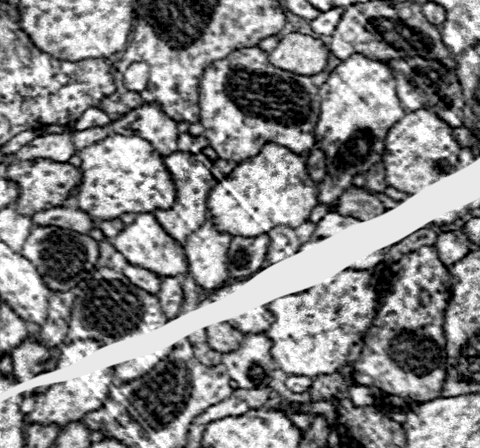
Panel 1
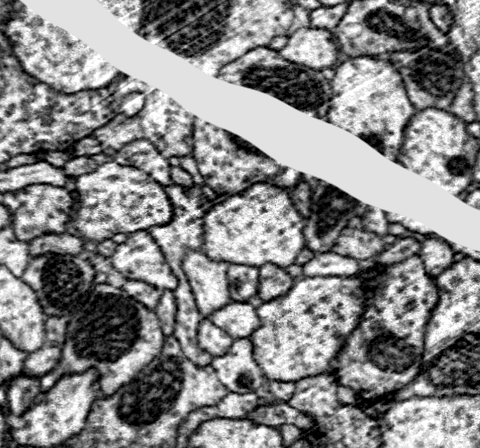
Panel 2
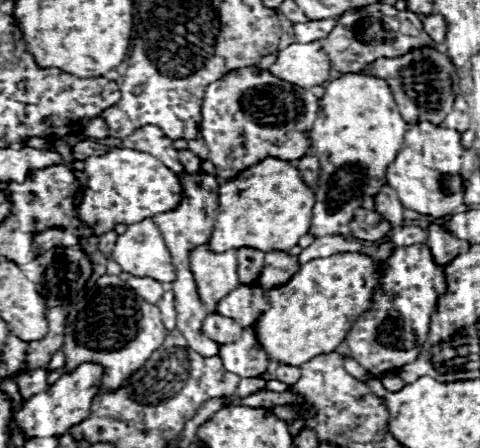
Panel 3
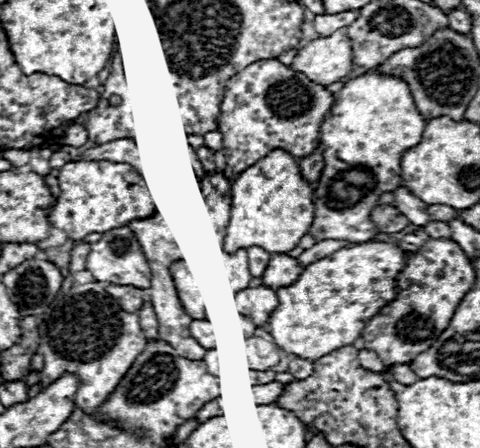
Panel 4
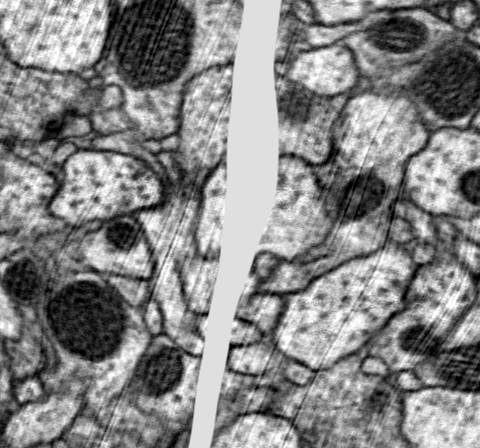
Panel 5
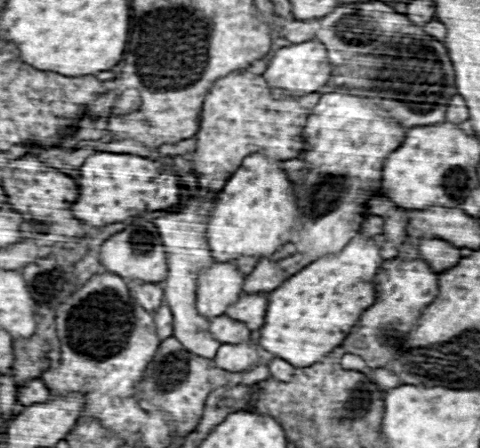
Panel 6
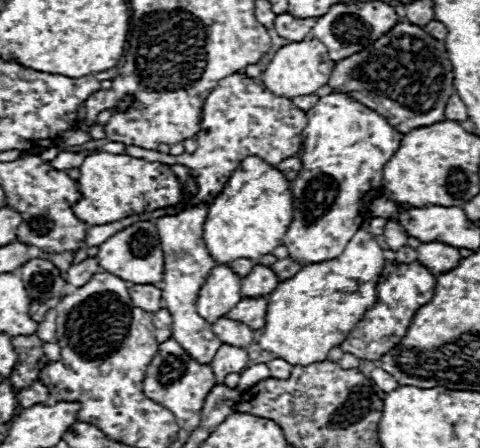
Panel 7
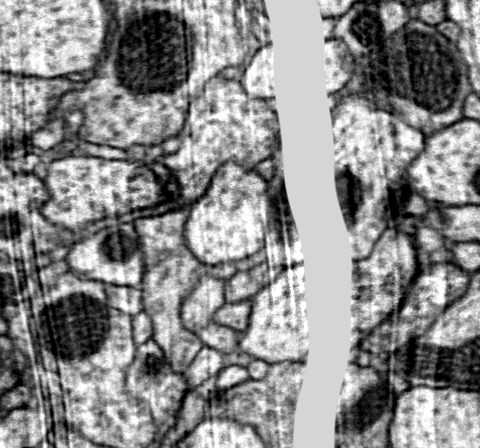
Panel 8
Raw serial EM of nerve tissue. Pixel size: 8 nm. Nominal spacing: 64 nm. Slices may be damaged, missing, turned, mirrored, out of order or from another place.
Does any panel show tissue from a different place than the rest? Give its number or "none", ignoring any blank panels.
none

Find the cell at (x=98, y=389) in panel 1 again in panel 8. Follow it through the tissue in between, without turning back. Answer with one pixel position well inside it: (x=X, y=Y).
(x=23, y=429)

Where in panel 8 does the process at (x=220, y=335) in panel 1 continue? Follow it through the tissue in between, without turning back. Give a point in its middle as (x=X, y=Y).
(x=221, y=338)

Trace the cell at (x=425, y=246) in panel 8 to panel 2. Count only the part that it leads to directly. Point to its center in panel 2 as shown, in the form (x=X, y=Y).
(x=374, y=217)

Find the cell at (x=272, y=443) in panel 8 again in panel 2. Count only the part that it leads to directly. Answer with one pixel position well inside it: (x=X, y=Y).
(x=349, y=438)

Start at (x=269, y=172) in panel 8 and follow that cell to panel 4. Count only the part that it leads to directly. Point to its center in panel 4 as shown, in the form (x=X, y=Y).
(x=311, y=167)

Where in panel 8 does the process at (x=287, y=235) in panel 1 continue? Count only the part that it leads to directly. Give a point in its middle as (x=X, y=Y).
(x=242, y=287)

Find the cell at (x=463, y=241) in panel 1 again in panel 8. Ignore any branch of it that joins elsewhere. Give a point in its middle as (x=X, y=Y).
(x=472, y=258)

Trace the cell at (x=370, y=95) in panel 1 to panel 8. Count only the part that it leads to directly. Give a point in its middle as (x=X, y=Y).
(x=365, y=154)

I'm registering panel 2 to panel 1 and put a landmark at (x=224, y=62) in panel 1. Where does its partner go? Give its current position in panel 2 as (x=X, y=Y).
(x=238, y=59)

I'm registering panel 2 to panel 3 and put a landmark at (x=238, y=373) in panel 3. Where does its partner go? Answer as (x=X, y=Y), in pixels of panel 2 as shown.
(x=231, y=387)

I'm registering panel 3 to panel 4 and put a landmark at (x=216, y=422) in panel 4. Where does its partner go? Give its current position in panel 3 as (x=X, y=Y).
(x=228, y=418)

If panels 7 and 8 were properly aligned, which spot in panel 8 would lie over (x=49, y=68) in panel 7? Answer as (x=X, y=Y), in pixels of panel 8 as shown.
(x=22, y=69)

